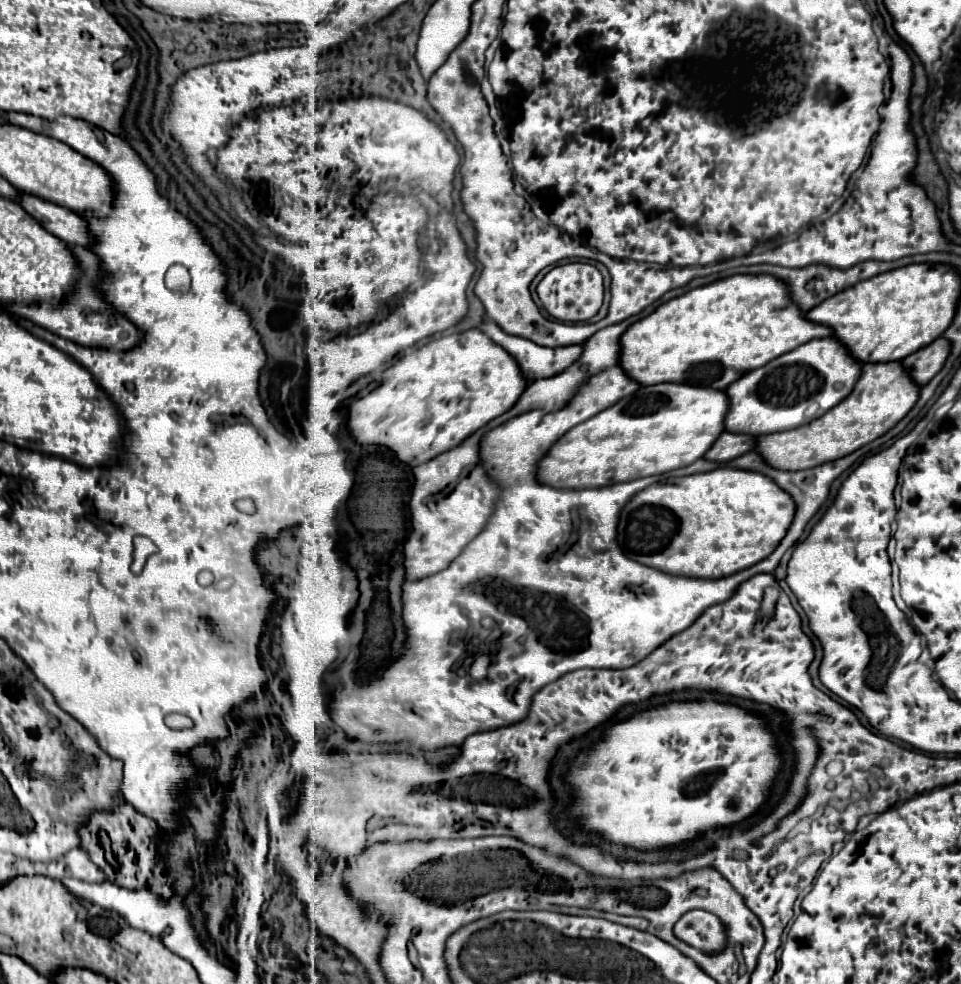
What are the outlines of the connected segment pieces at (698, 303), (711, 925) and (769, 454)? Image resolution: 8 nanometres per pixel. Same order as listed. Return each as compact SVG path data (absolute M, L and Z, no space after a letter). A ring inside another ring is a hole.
M732 275L696 287L662 303L648 317L632 323L620 337L620 367L636 383L682 383L724 391L744 373L812 339L830 337L832 329L810 323L786 301L786 289L770 275Z
M692 909L685 913L674 925L674 934L678 939L694 945L698 949L706 949L706 953L714 953L714 949L722 949L722 925L716 915L702 909Z
M866 363L852 393L822 417L780 433L758 435L756 453L782 471L802 471L836 461L892 429L918 401L918 385L910 381L900 363Z

